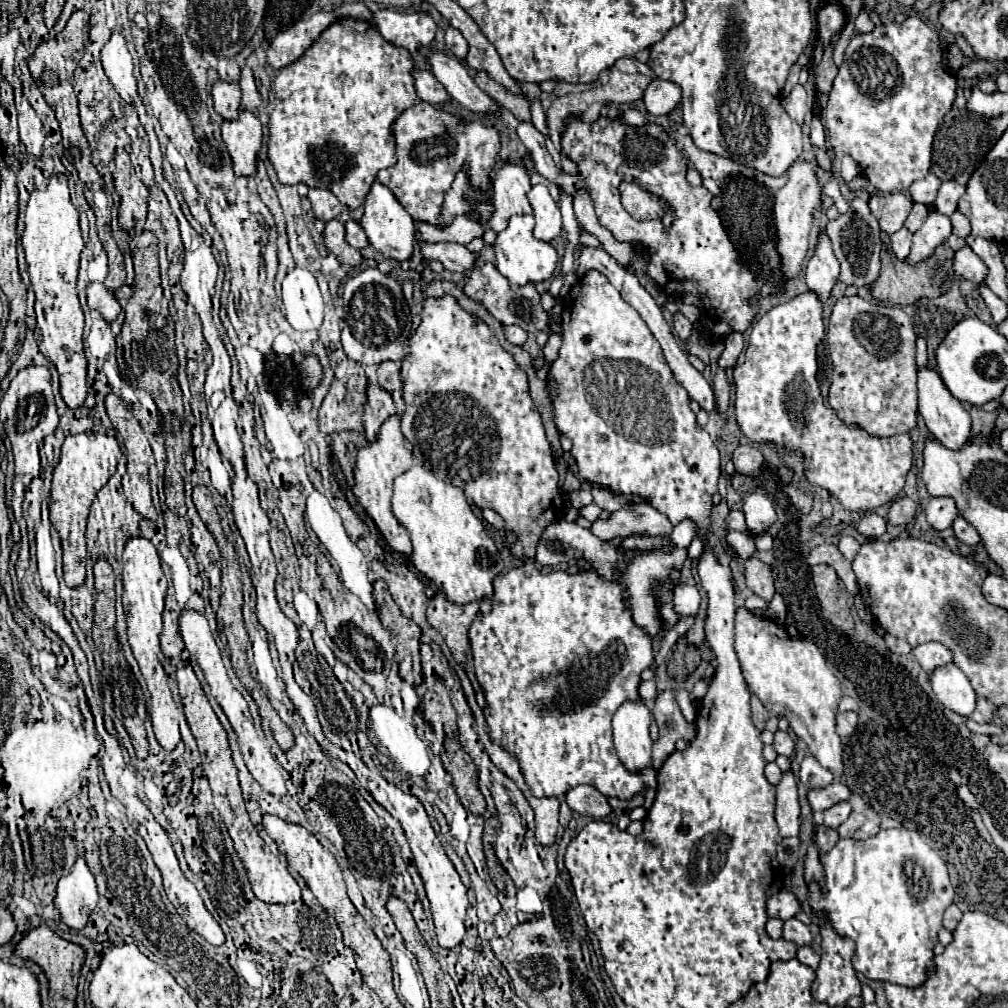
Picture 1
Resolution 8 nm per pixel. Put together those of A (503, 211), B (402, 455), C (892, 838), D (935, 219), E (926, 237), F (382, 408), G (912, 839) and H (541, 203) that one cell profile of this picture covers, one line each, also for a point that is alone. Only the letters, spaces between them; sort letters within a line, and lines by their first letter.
A
B
C G
D E
F
H

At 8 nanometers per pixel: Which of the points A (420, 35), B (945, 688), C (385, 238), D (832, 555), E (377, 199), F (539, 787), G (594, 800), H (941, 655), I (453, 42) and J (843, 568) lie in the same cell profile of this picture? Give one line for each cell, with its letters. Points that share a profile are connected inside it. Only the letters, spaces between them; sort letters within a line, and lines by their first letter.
A
B
C E
D J
F
G
H
I

